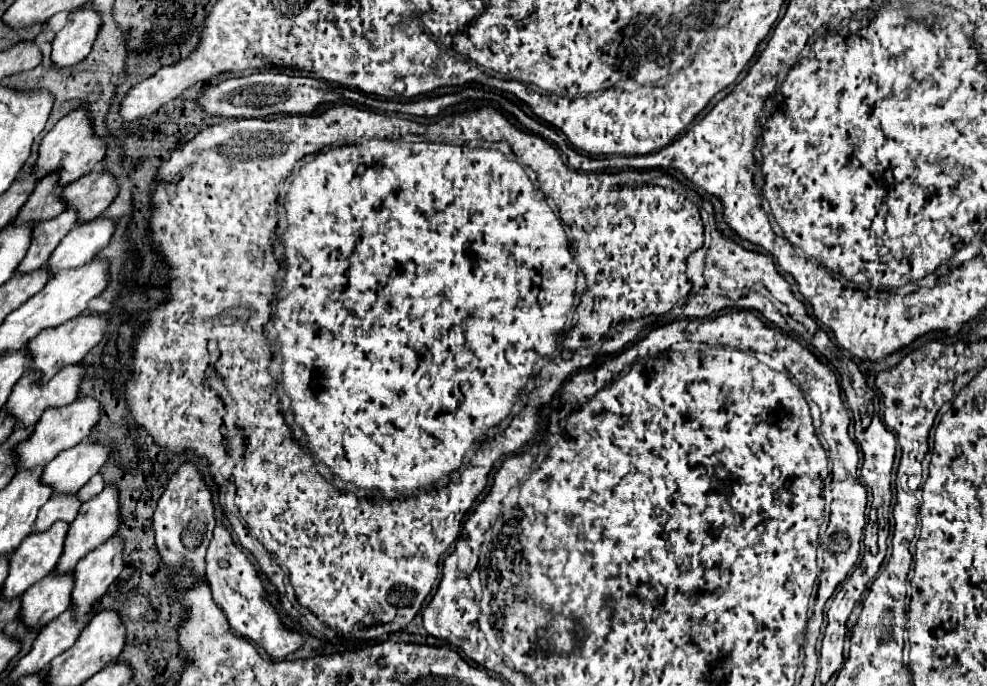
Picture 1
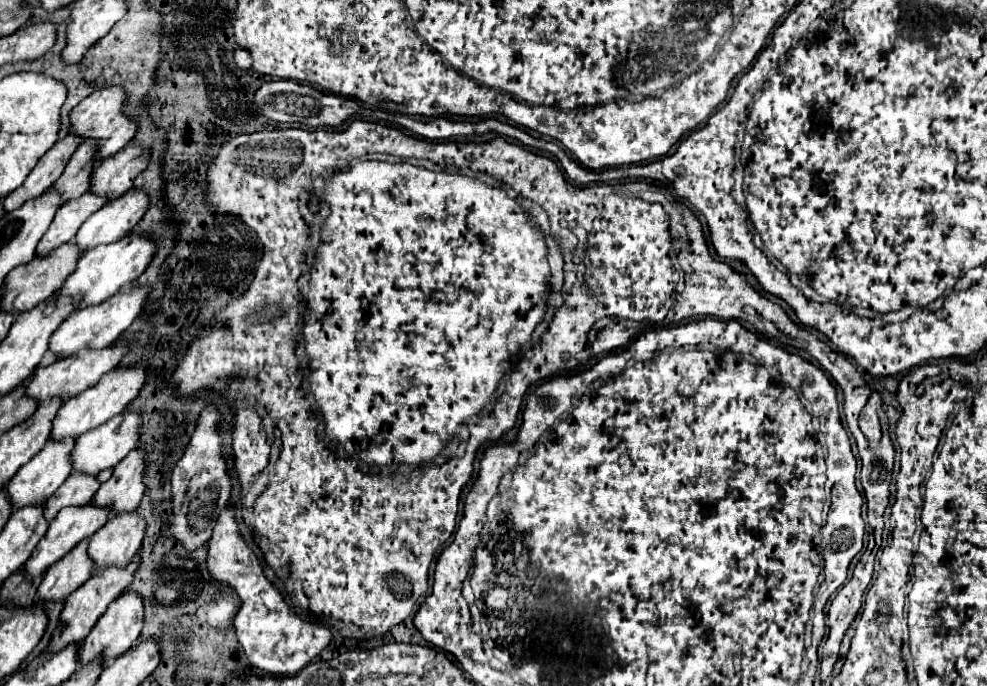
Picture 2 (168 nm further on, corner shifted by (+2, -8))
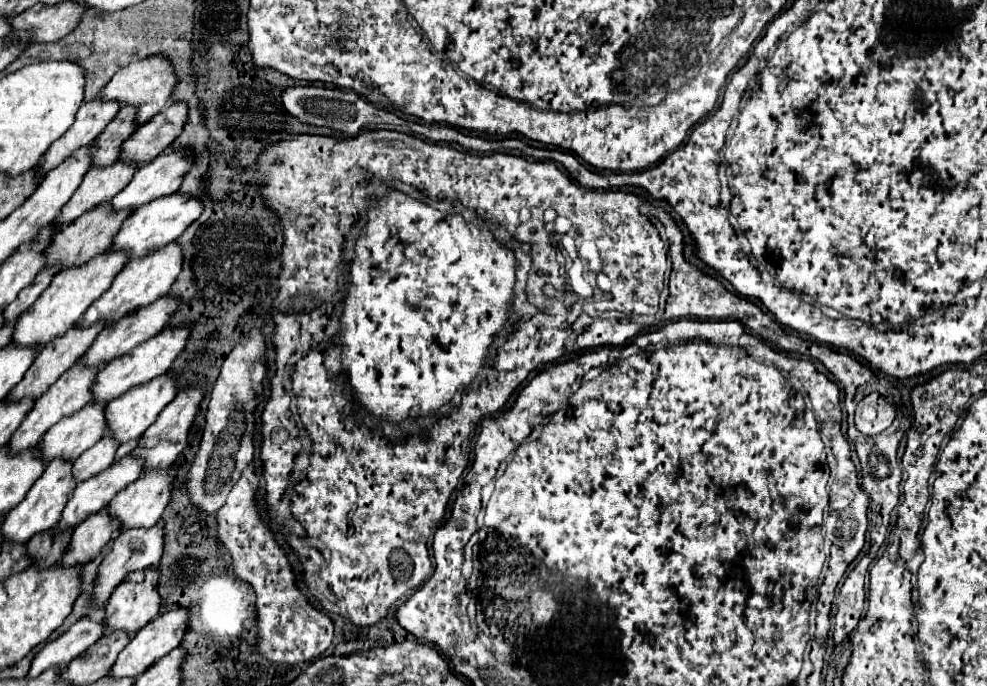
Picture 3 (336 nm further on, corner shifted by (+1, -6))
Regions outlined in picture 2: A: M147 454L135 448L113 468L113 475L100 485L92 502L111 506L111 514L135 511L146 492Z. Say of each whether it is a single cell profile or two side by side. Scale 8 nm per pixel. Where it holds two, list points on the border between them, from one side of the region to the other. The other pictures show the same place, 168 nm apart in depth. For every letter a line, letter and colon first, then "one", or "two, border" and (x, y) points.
A: one

